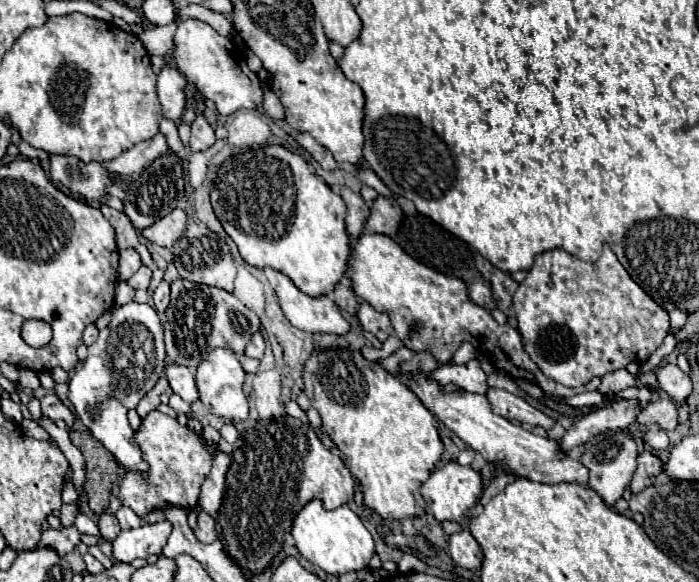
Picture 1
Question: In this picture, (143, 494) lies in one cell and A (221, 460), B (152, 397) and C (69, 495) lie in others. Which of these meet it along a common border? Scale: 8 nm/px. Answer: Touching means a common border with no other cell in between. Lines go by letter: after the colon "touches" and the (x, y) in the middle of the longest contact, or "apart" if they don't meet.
A: touches (208, 473)
B: touches (149, 411)
C: apart

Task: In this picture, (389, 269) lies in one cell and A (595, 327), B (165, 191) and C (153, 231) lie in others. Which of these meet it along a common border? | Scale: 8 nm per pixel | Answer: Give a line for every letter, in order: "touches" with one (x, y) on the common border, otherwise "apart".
A: touches (544, 371)
B: apart
C: apart

